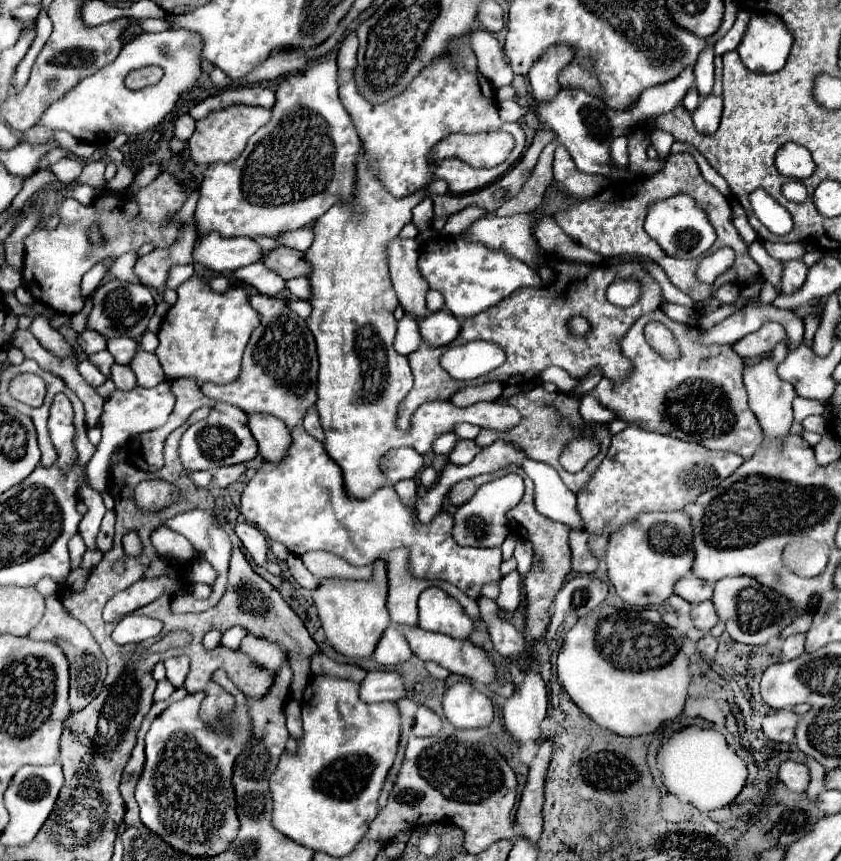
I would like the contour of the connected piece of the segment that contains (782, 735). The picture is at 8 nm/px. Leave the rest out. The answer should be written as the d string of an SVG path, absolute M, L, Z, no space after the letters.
M786 708L786 710L766 716L762 722L762 730L774 742L792 742L798 720L800 720L800 716L794 714L794 710Z

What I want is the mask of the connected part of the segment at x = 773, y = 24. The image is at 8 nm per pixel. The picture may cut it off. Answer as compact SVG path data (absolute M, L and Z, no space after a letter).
M754 12L738 54L752 72L776 72L786 64L792 48L792 34L782 18L770 12Z

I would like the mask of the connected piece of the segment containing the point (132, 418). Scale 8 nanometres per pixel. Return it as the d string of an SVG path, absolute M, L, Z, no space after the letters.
M164 380L156 388L140 388L140 386L136 386L130 392L116 390L112 394L112 398L106 400L104 412L100 416L100 422L102 422L102 442L98 444L98 448L96 448L92 460L88 462L88 468L86 468L88 484L96 492L104 492L106 484L108 484L108 460L110 460L110 454L118 446L124 446L130 438L162 426L168 420L172 408L174 408L174 396L170 392L170 380Z

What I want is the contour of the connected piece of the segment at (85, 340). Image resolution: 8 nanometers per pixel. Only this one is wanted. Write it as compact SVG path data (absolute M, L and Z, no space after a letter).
M86 330L84 334L80 334L78 342L86 354L96 354L96 352L106 350L106 338L98 332L92 332L92 330Z

